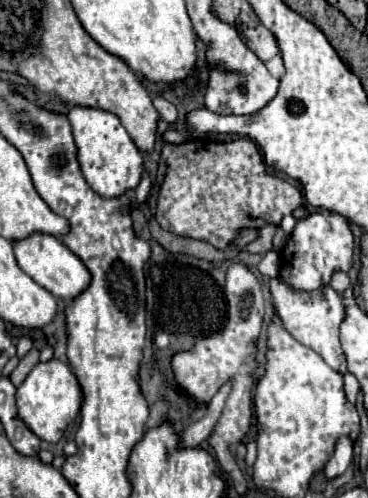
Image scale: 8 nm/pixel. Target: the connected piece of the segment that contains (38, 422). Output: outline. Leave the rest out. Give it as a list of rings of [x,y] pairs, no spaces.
[[[50,359],[46,363],[38,363],[24,383],[16,391],[16,405],[18,405],[18,415],[20,419],[44,441],[56,443],[68,423],[72,423],[82,407],[82,387],[72,371],[72,367],[60,359]]]

